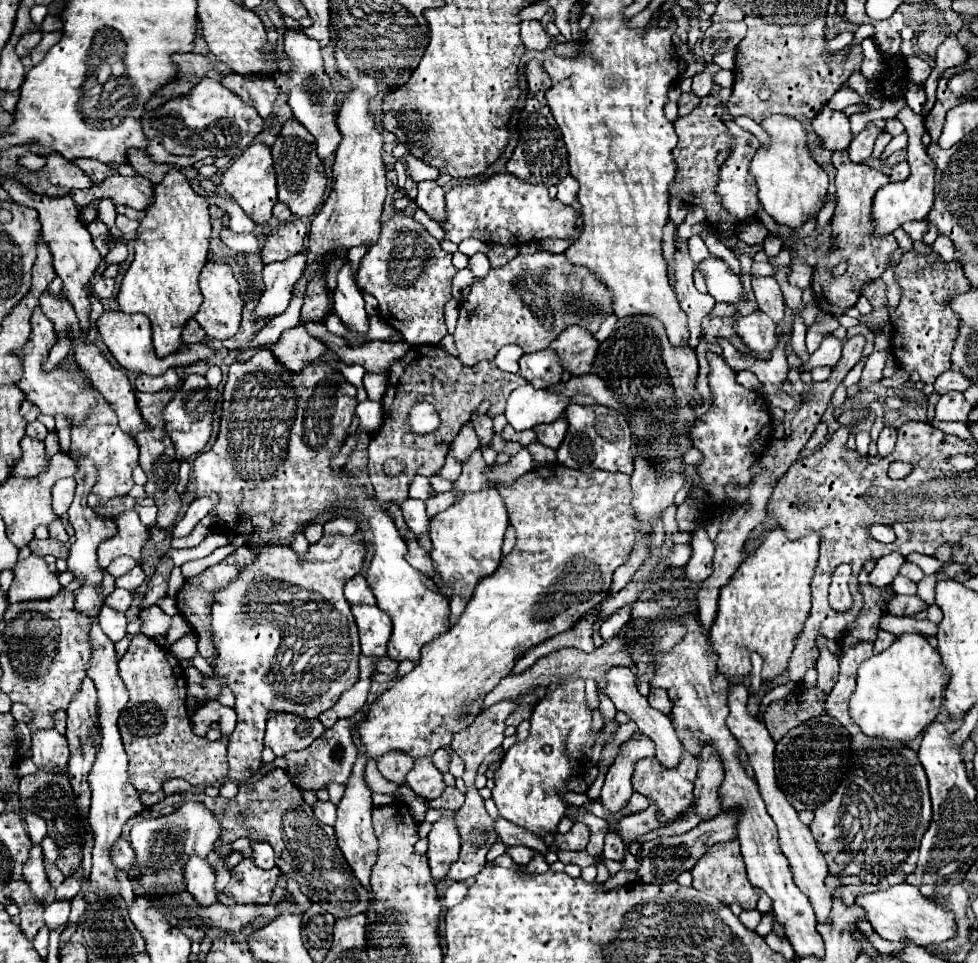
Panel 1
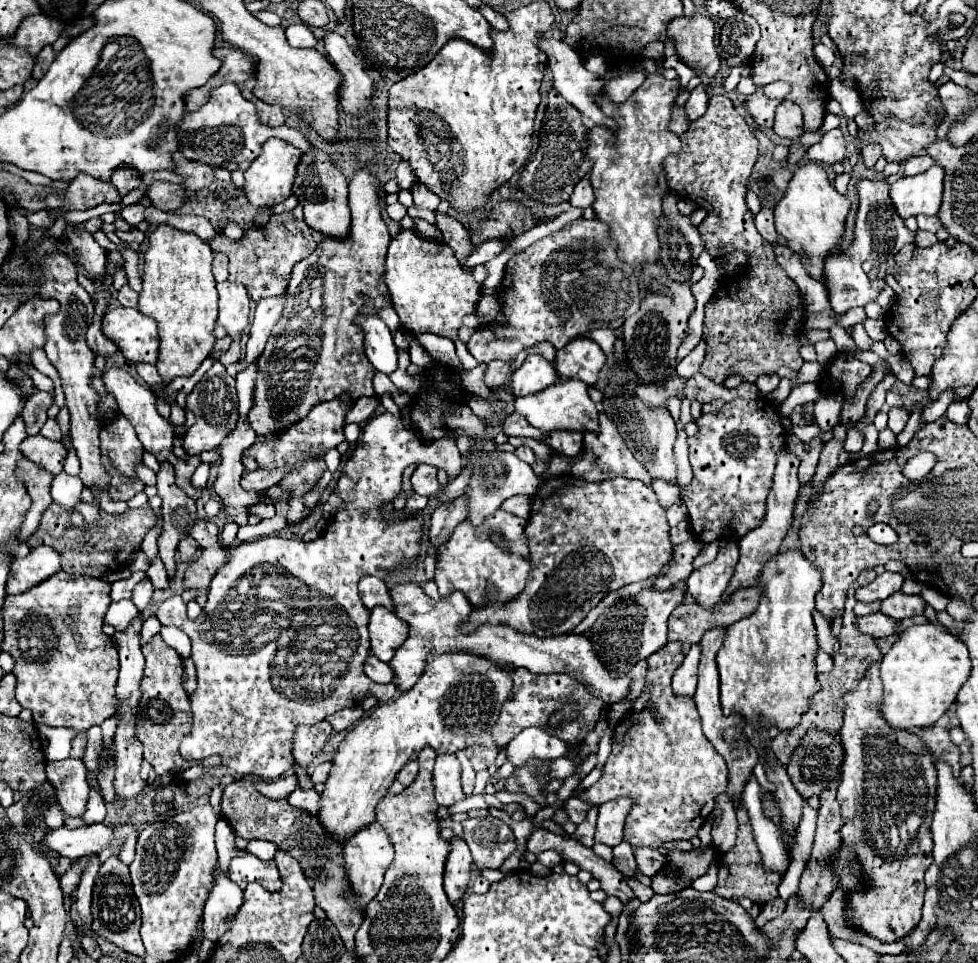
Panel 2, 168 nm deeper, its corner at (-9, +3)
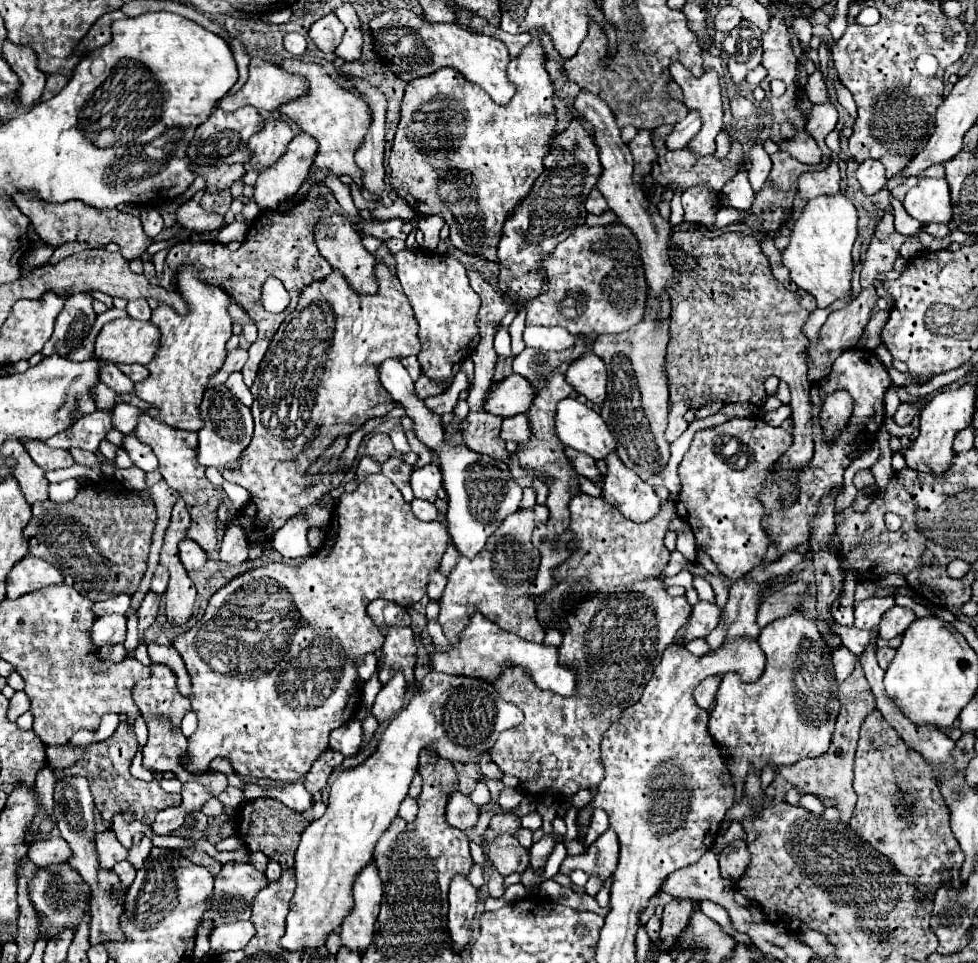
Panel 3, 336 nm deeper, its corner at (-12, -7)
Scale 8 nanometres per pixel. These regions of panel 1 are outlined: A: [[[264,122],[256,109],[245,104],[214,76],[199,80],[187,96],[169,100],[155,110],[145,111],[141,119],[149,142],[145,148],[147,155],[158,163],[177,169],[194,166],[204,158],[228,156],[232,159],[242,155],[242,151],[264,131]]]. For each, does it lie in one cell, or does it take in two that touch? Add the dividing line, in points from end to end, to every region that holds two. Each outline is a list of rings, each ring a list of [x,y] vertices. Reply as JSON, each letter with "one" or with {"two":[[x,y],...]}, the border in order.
{"A":"one"}

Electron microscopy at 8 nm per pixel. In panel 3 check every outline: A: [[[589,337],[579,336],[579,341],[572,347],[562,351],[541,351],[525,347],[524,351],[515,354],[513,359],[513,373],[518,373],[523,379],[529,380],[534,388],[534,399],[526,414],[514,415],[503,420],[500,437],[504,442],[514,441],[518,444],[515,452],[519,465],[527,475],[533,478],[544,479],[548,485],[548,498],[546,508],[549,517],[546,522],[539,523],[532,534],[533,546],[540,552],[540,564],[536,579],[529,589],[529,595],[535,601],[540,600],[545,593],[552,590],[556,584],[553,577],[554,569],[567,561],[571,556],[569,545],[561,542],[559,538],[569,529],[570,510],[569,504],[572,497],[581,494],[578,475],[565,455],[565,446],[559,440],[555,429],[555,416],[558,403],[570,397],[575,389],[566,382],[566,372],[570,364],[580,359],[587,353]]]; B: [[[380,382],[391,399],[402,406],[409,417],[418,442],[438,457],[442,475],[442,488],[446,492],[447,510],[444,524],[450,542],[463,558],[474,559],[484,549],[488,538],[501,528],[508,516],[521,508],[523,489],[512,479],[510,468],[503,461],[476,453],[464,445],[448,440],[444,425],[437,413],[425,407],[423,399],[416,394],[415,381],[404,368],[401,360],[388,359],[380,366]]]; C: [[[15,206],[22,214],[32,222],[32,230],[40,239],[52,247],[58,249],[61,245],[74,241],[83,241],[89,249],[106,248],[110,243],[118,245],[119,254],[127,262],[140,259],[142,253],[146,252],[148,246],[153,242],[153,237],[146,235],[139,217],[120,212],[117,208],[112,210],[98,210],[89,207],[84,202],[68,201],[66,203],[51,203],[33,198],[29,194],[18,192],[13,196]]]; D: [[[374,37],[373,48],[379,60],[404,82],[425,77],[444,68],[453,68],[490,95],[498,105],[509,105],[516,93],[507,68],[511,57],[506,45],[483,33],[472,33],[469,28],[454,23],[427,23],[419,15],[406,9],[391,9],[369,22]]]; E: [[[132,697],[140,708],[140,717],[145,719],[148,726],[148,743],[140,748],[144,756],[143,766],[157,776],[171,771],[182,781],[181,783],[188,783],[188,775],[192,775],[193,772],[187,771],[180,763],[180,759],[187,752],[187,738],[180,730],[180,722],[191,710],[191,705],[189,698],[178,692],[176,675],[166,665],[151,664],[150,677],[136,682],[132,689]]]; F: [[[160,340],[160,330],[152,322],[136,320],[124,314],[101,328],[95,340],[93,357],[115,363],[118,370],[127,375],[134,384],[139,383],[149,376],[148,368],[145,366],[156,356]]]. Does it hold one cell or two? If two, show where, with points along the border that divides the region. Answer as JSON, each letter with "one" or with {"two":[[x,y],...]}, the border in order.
{"A":{"two":[[526,414],[529,435],[518,445]]},"B":"one","C":"one","D":"one","E":"one","F":{"two":[[115,363],[136,362],[145,365]]}}

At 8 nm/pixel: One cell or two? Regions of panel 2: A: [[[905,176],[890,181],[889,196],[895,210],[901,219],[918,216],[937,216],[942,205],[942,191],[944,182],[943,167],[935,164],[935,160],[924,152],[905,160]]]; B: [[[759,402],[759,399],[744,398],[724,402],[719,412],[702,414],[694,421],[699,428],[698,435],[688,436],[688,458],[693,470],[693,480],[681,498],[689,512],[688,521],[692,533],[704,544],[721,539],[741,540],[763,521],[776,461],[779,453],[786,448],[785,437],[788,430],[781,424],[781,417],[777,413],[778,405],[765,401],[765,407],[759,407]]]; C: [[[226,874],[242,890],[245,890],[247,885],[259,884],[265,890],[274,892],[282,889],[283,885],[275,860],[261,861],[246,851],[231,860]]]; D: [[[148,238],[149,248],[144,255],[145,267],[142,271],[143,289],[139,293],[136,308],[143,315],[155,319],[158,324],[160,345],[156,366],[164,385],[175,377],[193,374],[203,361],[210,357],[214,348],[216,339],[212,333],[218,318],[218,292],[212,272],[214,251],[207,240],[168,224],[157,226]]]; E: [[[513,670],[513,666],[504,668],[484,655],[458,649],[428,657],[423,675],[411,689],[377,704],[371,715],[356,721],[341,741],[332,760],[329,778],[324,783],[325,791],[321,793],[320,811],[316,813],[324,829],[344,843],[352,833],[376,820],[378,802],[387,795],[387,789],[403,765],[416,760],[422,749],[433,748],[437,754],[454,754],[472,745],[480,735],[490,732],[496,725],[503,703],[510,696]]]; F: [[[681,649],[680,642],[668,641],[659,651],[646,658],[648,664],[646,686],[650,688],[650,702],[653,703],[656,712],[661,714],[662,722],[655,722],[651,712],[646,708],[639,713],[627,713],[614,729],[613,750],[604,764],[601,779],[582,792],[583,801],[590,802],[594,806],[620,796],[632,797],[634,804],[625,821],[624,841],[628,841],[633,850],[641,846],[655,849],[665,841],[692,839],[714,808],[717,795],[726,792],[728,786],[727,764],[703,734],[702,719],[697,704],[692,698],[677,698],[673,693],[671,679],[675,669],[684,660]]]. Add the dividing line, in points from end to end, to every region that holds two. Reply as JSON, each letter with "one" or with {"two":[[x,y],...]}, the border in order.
{"A":{"two":[[935,164],[923,172],[905,176]]},"B":"one","C":"one","D":"one","E":"one","F":"one"}

